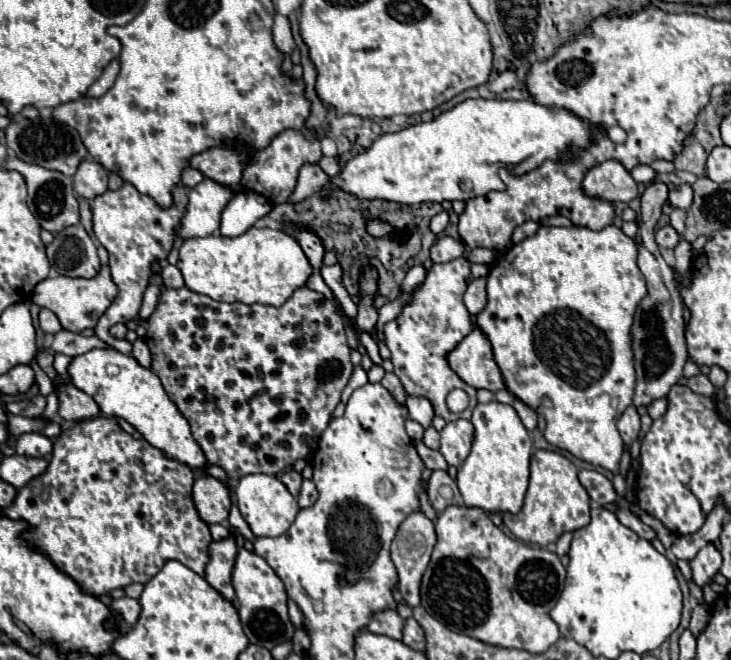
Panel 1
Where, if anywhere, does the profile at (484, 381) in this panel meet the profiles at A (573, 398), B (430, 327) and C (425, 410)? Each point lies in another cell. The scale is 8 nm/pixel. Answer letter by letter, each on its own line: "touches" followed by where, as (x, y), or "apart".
A: touches (492, 353)
B: touches (452, 368)
C: apart

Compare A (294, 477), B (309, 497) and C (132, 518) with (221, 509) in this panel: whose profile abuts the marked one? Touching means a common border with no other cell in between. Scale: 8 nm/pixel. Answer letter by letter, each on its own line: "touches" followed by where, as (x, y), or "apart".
A: apart
B: apart
C: touches (195, 503)

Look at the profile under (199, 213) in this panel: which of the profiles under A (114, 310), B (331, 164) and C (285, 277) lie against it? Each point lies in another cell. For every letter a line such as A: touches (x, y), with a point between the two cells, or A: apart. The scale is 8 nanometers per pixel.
A: touches (186, 206)
B: apart
C: touches (201, 235)

